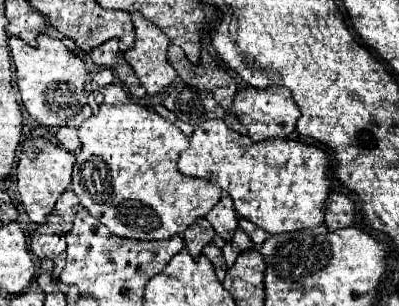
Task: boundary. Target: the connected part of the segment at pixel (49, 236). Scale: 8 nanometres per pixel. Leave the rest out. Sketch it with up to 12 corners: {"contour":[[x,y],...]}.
{"contour":[[40,225],[31,251],[55,263],[53,277],[65,265],[65,235]]}

